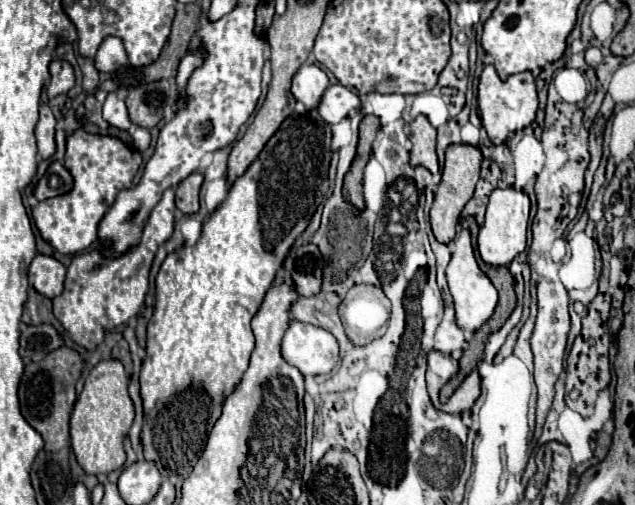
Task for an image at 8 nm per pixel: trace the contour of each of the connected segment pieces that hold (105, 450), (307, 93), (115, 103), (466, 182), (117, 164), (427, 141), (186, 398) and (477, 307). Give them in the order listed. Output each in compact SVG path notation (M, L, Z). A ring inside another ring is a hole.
M120 360L98 362L84 382L84 390L78 396L74 412L70 416L70 438L74 454L80 466L88 474L108 474L124 466L126 454L122 448L134 420L134 406L128 396L128 376Z
M302 64L302 68L292 78L292 94L298 102L306 106L308 112L316 112L318 104L330 86L328 76L314 64Z
M110 92L104 100L104 120L110 126L116 126L120 130L128 130L130 128L130 118L128 118L128 110L126 110L126 102L120 100L116 96L116 92Z
M450 144L446 148L446 164L442 170L442 182L438 184L438 192L434 196L434 204L430 208L430 226L438 242L448 244L454 240L456 224L460 220L460 212L464 204L472 198L474 186L476 186L476 168L480 170L482 164L482 152L476 146L468 144Z
M78 128L66 138L64 166L72 174L72 190L50 200L42 200L32 210L32 216L42 238L50 242L58 252L78 254L96 242L98 224L112 208L116 196L122 190L132 188L132 180L142 166L142 156L136 148L114 136L88 134L84 128Z
M416 116L410 124L410 140L412 140L412 152L410 152L410 166L424 166L432 172L434 182L440 180L440 168L438 168L438 156L436 156L436 130L428 122L426 116Z
M292 114L288 116L280 130L268 140L268 144L264 146L264 150L260 152L260 156L252 162L252 166L246 170L244 176L240 176L234 186L228 192L228 198L224 200L224 204L210 214L208 222L202 228L202 234L198 238L198 242L190 248L178 248L176 252L168 254L168 258L164 260L158 276L156 276L156 304L154 304L154 314L148 322L148 346L146 346L146 358L142 362L142 370L140 370L140 398L142 398L142 406L144 406L144 428L142 428L142 448L144 448L144 458L148 462L154 462L158 466L158 470L164 476L170 474L180 474L180 470L186 466L186 474L194 468L194 464L198 462L204 446L206 446L206 438L210 428L214 426L214 422L220 418L222 414L222 404L224 400L238 388L244 370L248 368L248 360L250 354L254 350L254 336L250 330L250 320L252 316L258 312L266 290L270 288L270 284L276 278L278 268L282 266L290 246L294 244L294 240L304 232L310 214L316 212L318 208L318 196L324 196L328 190L328 164L330 164L330 130L324 124L324 120L320 116L312 116L312 114Z
M462 228L462 232L458 234L458 238L454 242L454 252L452 252L452 260L446 268L446 278L448 278L450 294L454 298L458 326L464 330L478 330L492 316L496 302L498 302L498 292L492 286L492 282L488 280L488 276L478 268L468 228Z

